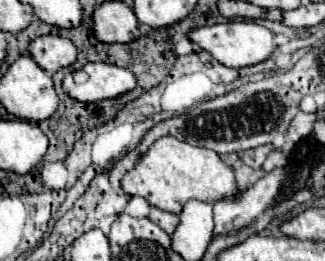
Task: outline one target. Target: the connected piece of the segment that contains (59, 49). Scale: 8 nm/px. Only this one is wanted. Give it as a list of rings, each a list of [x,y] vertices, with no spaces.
[[[44,35],[30,43],[32,59],[46,71],[58,71],[76,61],[76,47],[70,39],[60,35]]]

